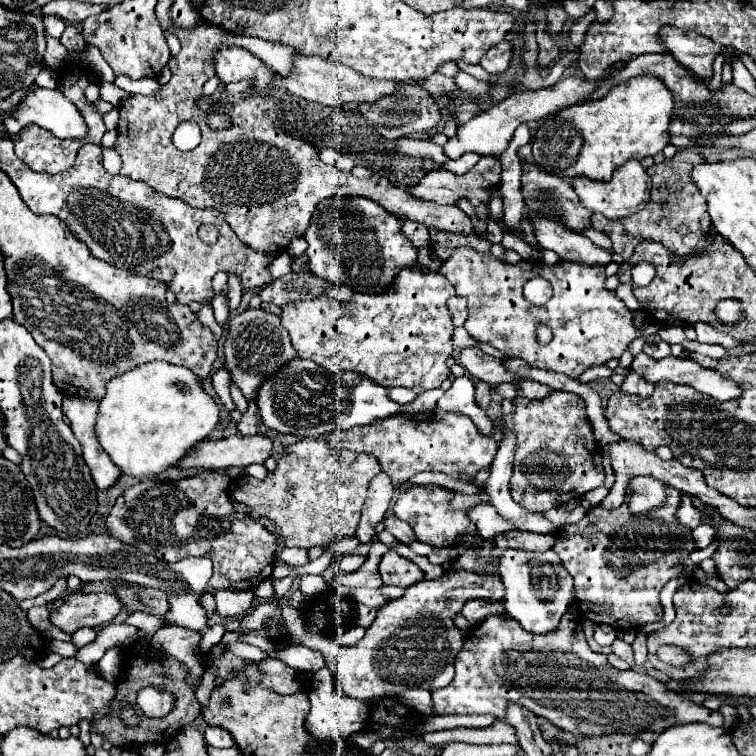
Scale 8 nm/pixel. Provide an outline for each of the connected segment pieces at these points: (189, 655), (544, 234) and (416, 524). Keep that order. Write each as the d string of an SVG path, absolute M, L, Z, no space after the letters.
M161 627L153 639L151 645L155 649L161 649L165 653L169 653L171 657L177 657L177 661L187 669L187 681L193 683L195 687L199 687L201 679L203 679L203 663L201 659L195 655L195 647L201 641L201 633L193 631L193 629L185 629L185 627Z
M531 215L531 221L535 221L535 235L539 237L539 245L543 249L555 251L561 261L573 261L581 265L601 265L601 267L611 263L611 251L597 247L585 235L571 233L563 229L559 223L545 221L535 215Z
M413 485L409 489L403 489L395 503L393 503L393 513L401 519L407 519L407 523L411 525L417 541L421 543L427 543L427 545L433 545L433 547L449 547L449 545L455 545L457 539L461 535L477 535L477 527L475 523L467 517L467 511L465 509L451 509L449 503L451 503L453 495L445 489L445 487L439 487L439 485Z

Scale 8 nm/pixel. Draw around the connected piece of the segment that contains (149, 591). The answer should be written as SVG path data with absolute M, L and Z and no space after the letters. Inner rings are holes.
M117 581L117 587L113 593L119 597L119 601L123 603L127 613L141 611L147 615L157 615L163 619L163 625L171 625L165 621L165 615L169 611L169 601L161 589L141 587L141 585L127 583L127 581Z

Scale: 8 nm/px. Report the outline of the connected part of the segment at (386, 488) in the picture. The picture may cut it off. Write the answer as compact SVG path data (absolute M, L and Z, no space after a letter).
M379 473L369 487L363 513L361 513L361 523L357 529L357 537L361 543L371 543L375 539L375 525L383 521L387 507L393 499L393 485L391 479L385 473Z

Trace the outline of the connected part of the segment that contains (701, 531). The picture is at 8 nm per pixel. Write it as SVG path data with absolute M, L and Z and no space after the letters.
M701 523L691 533L695 548L706 548L713 541L714 528L709 524Z

